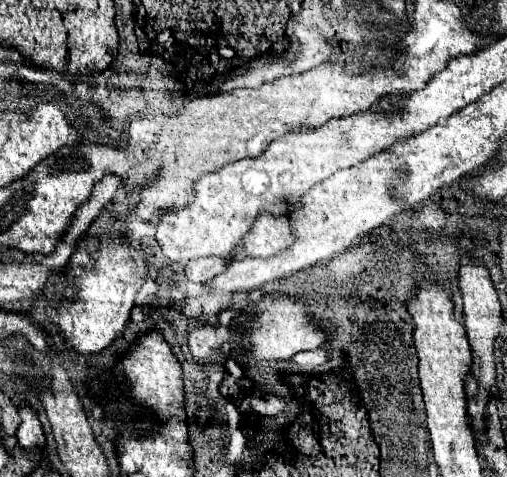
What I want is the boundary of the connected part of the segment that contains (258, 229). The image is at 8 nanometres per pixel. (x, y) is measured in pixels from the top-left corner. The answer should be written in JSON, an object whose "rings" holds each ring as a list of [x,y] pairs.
{"rings":[[[261,212],[251,228],[251,232],[243,238],[243,242],[233,250],[233,260],[245,258],[245,256],[259,256],[267,258],[273,254],[279,254],[281,250],[289,248],[293,244],[293,234],[289,230],[289,214],[271,216],[267,212]]]}

